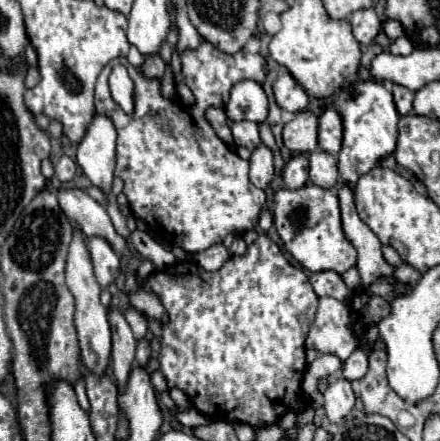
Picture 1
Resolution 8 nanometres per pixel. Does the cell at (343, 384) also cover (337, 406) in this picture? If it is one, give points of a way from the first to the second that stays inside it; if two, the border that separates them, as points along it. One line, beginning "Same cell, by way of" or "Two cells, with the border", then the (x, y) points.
Same cell, by way of (339, 392)

